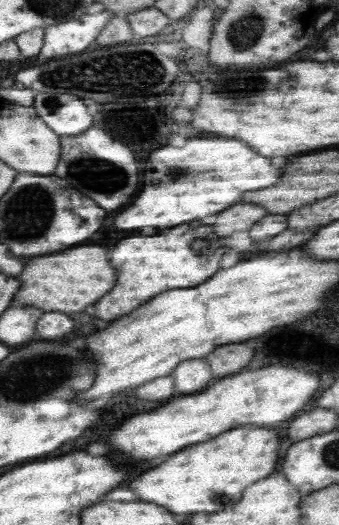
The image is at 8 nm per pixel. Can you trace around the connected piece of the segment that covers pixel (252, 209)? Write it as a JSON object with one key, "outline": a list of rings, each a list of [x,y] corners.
{"outline":[[[240,204],[240,206],[232,206],[232,210],[224,210],[224,214],[215,214],[216,220],[210,222],[210,226],[216,226],[216,234],[230,236],[234,232],[249,231],[250,226],[266,215],[268,215],[266,210],[262,210],[254,204]]]}

